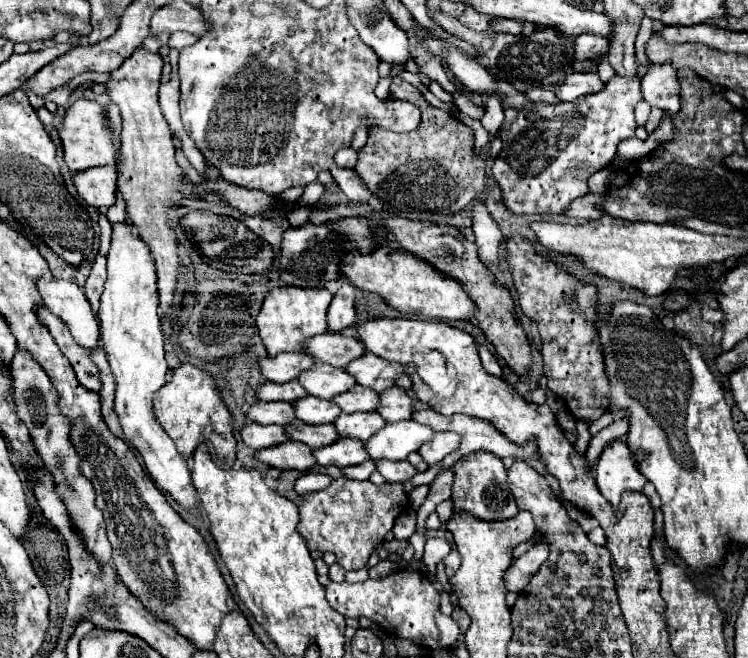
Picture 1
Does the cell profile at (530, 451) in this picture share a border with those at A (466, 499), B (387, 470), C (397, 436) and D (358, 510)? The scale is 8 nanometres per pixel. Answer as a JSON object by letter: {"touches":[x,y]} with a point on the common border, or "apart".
{"A":{"touches":[477,451]},"B":{"touches":[409,479]},"C":{"touches":[424,423]},"D":{"touches":[403,488]}}

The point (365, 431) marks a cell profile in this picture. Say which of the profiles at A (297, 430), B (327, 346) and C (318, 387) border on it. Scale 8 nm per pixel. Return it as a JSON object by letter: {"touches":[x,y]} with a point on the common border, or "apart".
{"A":{"touches":[336,430]},"B":"apart","C":"apart"}

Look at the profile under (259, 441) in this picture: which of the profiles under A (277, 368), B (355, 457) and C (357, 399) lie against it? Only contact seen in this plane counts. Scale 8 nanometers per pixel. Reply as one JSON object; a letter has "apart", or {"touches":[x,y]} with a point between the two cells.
{"A":"apart","B":"apart","C":"apart"}

